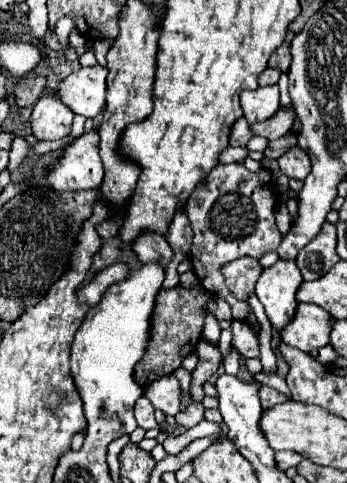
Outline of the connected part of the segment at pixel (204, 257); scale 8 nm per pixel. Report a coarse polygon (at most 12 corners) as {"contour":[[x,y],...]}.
{"contour":[[218,164],[186,202],[204,290],[246,322],[220,268],[280,246],[268,170]]}

